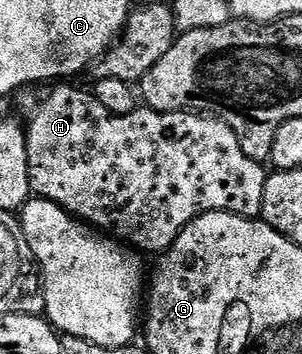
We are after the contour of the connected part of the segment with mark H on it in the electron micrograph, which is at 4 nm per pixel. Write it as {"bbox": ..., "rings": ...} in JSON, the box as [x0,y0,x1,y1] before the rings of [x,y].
{"bbox":[25,84,267,256],"rings":[[[57,84],[53,88],[54,90],[46,96],[45,103],[34,112],[33,119],[28,119],[25,132],[31,188],[36,197],[46,198],[59,204],[68,214],[90,227],[128,244],[138,252],[144,252],[146,255],[148,255],[147,253],[153,254],[152,256],[169,250],[171,244],[175,244],[179,232],[183,232],[183,228],[187,228],[187,224],[191,224],[191,220],[195,220],[207,212],[231,212],[252,219],[256,219],[260,215],[263,208],[263,188],[267,177],[266,167],[262,163],[251,160],[251,156],[247,156],[247,152],[243,152],[235,132],[231,132],[228,124],[222,122],[221,119],[206,116],[200,112],[180,110],[164,114],[148,108],[132,110],[127,116],[115,116],[111,112],[107,112],[107,108],[103,108],[103,104],[99,104],[99,100],[95,100],[95,96],[88,89],[76,90],[73,84]]]}

